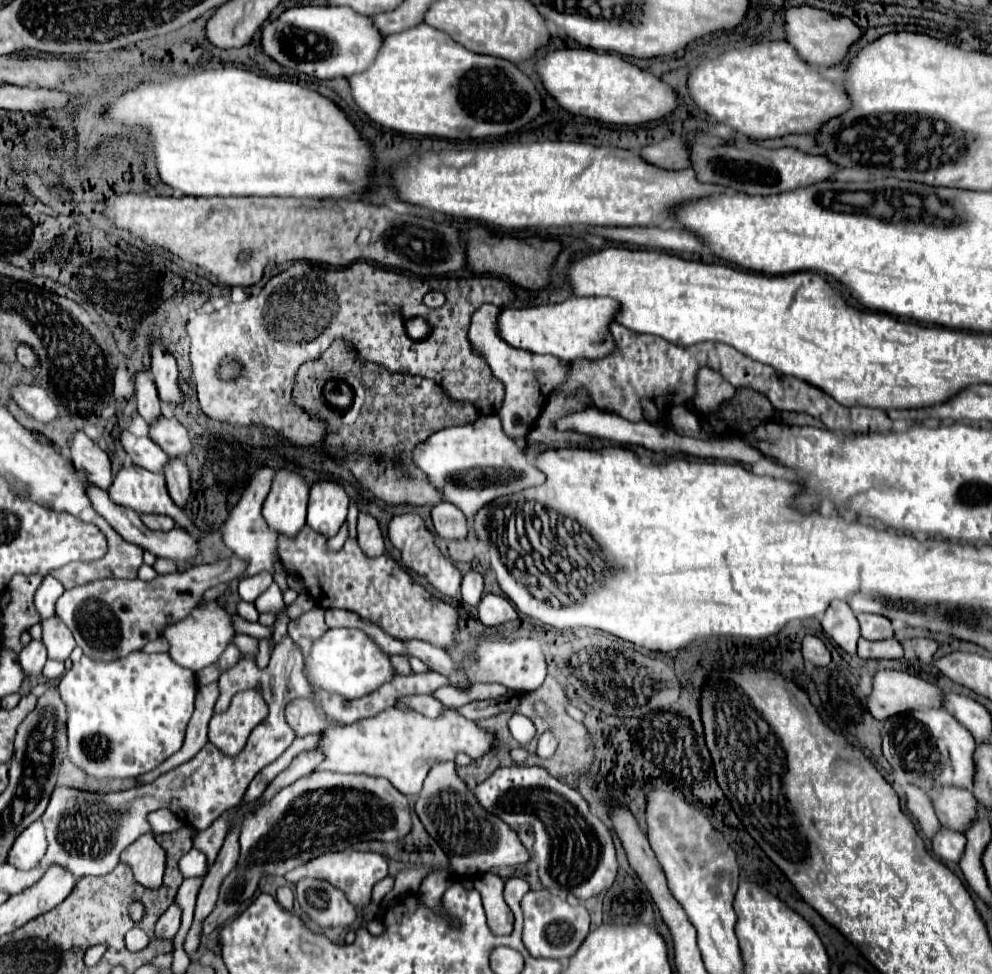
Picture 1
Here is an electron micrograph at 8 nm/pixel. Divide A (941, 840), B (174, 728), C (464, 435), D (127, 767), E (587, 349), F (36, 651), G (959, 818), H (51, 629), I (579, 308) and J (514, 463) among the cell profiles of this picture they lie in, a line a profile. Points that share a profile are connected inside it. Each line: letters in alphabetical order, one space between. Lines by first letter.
A
B D
C J
E I
F
G
H

